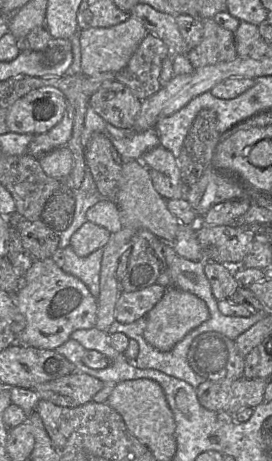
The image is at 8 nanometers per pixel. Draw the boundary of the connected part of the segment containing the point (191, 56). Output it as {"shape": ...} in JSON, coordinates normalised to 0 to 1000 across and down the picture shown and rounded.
{"shape":[[[783,39],[739,41],[739,91],[684,119],[713,148],[853,132],[871,124],[864,78]]]}

